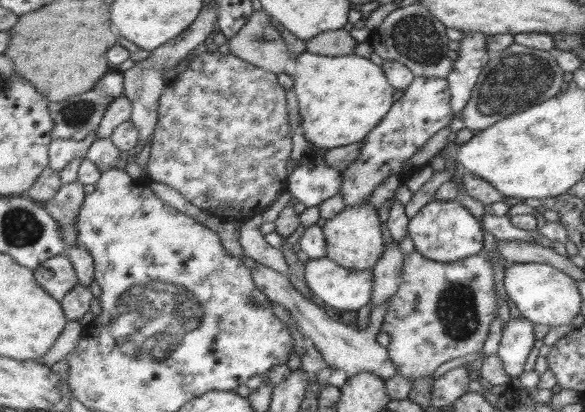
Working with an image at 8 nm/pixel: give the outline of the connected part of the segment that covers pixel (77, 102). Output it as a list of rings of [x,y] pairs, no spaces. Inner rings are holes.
[[[104,73],[87,92],[70,96],[61,102],[49,103],[49,116],[54,122],[51,138],[65,138],[83,140],[89,132],[93,132],[100,125],[102,116],[114,98],[124,94],[124,76],[121,73]]]

